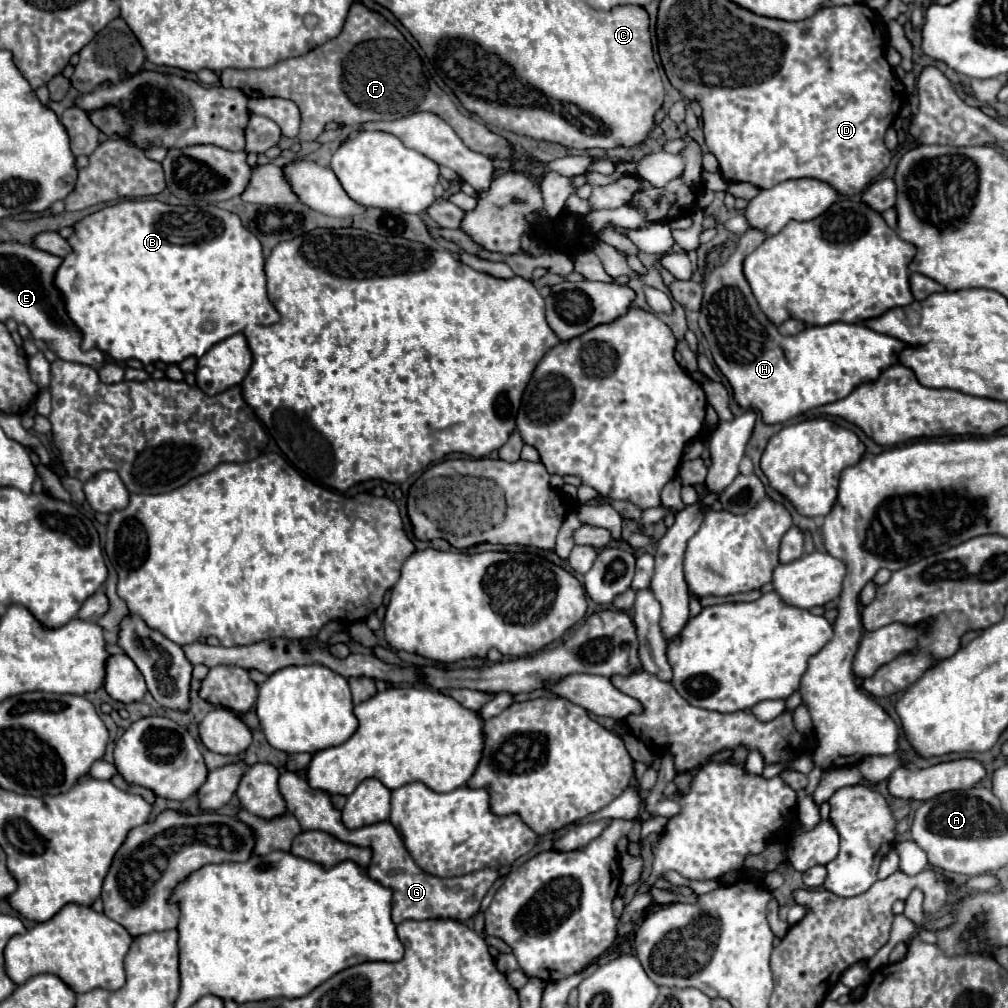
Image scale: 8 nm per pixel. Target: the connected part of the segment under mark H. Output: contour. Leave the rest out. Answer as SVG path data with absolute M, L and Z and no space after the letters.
M749 228L739 238L739 246L731 254L731 258L709 274L703 304L699 310L699 328L709 342L717 368L731 384L735 402L745 410L755 408L757 412L761 412L765 424L781 424L811 408L845 398L861 382L875 380L883 368L889 368L897 362L897 356L905 348L905 344L893 336L869 330L863 324L845 324L845 322L833 322L827 326L809 326L797 336L781 334L779 328L757 306L751 288L743 276L743 258L751 254L765 238L767 234L763 230Z

